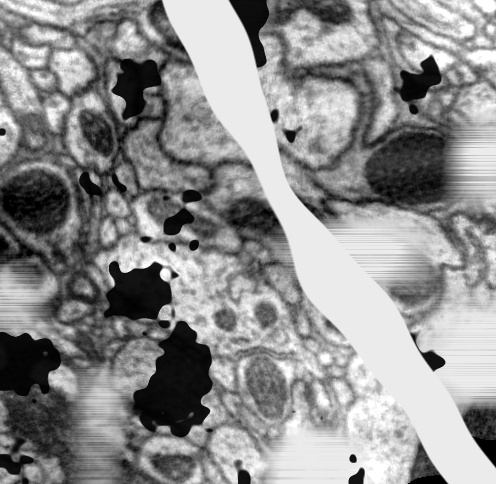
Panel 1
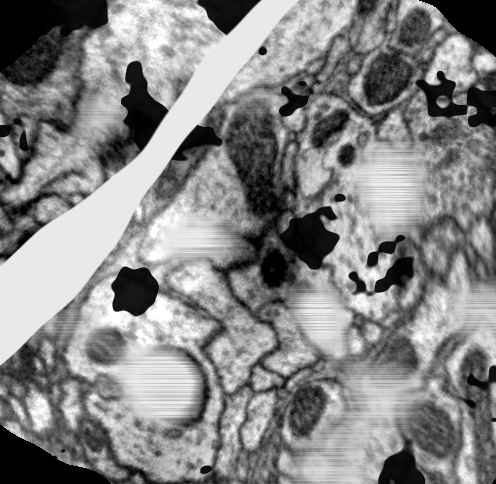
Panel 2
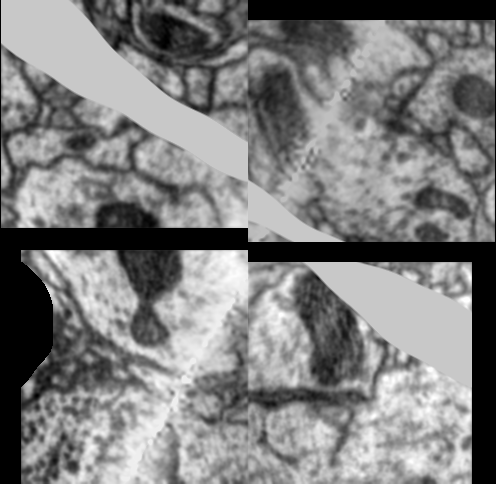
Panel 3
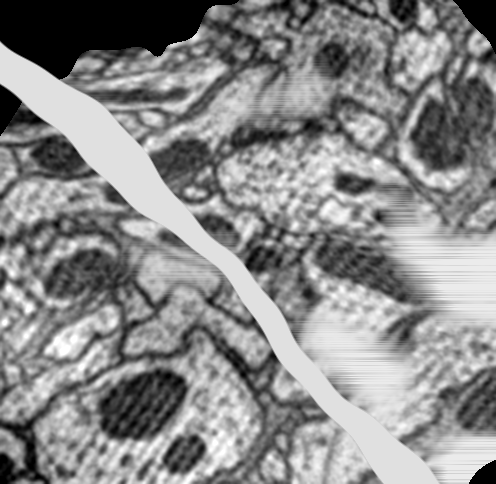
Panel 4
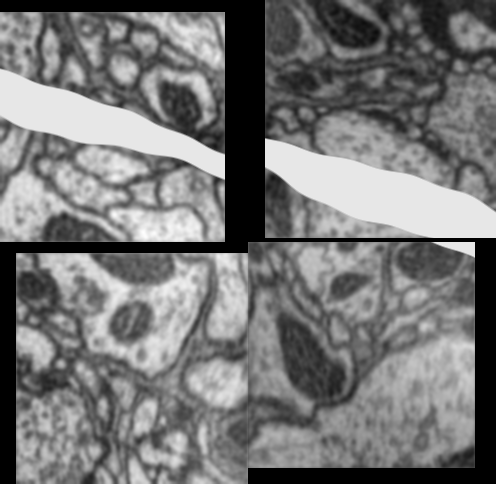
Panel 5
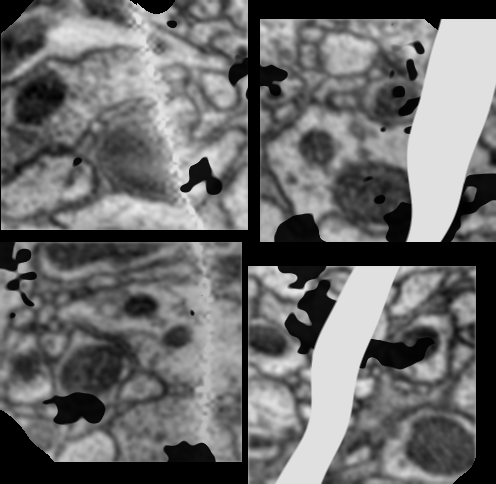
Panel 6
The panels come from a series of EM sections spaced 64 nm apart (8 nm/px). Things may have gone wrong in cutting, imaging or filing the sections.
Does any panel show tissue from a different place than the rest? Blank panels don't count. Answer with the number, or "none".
none

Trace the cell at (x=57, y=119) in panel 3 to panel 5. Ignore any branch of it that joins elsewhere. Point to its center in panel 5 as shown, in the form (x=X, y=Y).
(x=54, y=146)

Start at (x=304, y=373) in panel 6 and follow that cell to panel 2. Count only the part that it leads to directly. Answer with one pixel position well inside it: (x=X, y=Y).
(x=355, y=345)

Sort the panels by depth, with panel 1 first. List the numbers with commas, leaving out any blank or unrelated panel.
1, 6, 5, 2, 4, 3

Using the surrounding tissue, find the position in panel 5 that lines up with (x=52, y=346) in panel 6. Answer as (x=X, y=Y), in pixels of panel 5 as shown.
(x=419, y=295)

